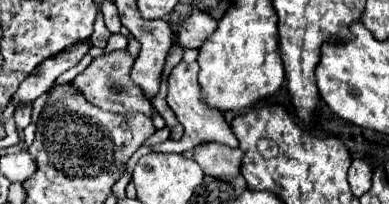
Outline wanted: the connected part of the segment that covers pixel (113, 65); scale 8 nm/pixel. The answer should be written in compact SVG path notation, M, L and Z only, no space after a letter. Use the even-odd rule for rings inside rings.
M122 50L122 52L112 52L112 54L104 54L104 56L98 56L90 62L90 66L80 72L72 82L70 86L80 92L88 102L100 106L102 110L110 110L110 112L116 112L116 114L128 114L128 112L142 112L146 116L152 116L154 108L150 104L150 100L144 98L142 90L136 88L136 84L130 80L130 68L132 68L132 62L134 58L130 56L128 50Z

